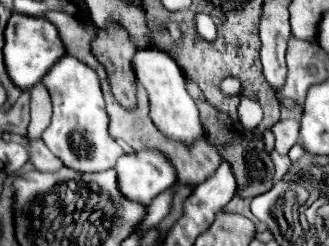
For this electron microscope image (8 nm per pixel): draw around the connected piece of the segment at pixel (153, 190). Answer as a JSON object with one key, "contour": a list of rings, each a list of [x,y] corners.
{"contour":[[[158,151],[122,155],[114,171],[118,175],[120,193],[144,207],[148,207],[160,191],[166,191],[176,181],[174,169]]]}

